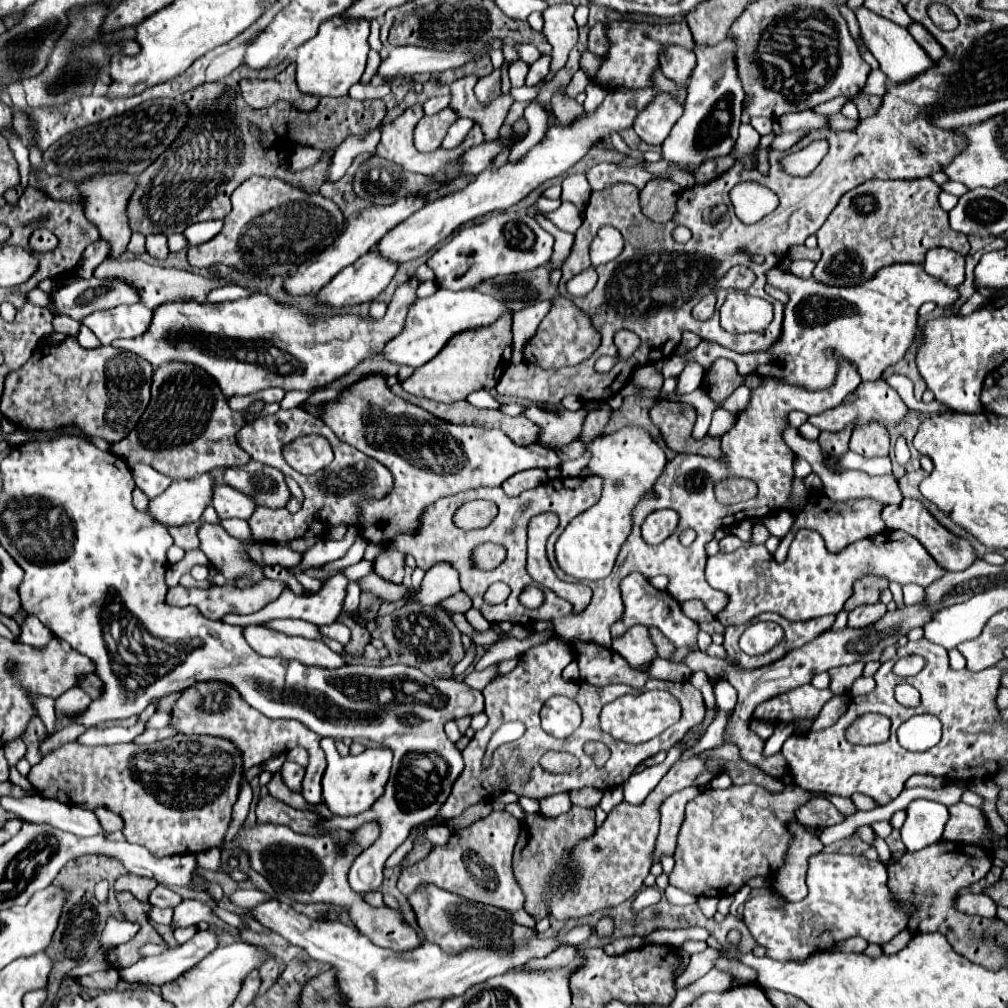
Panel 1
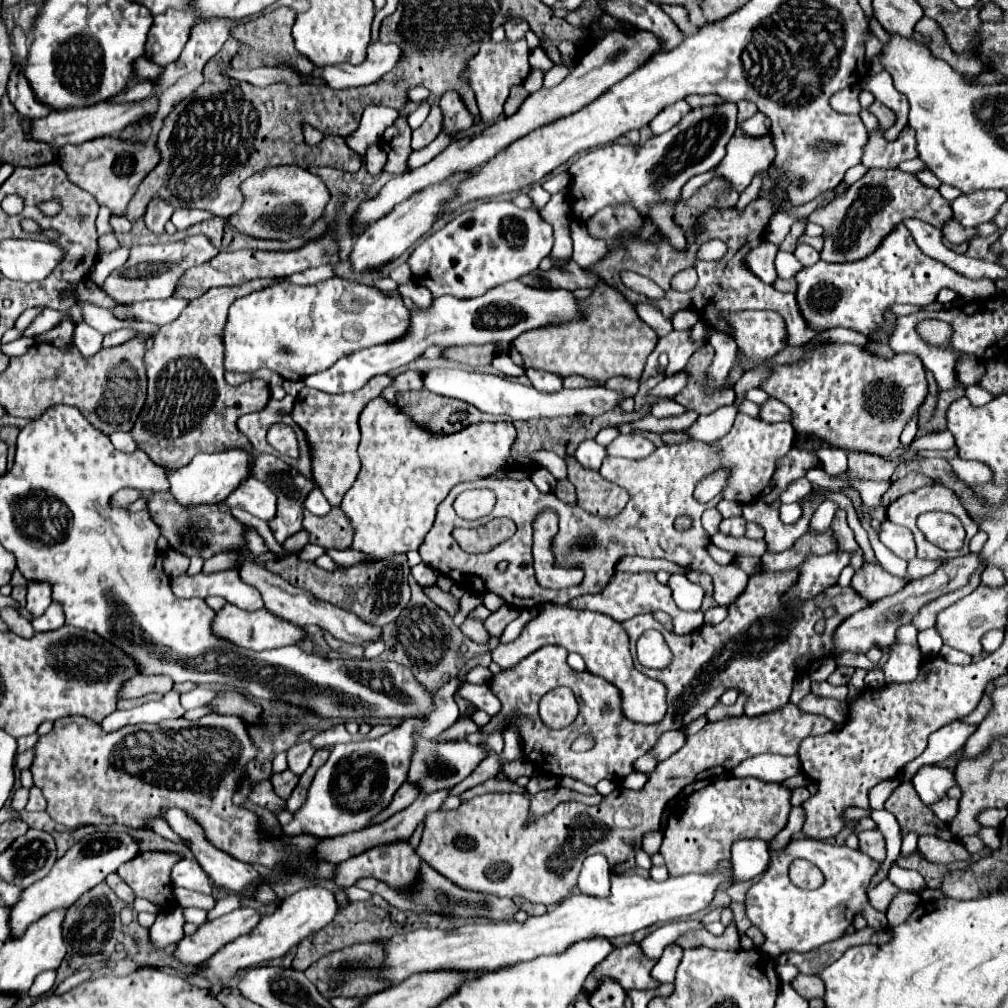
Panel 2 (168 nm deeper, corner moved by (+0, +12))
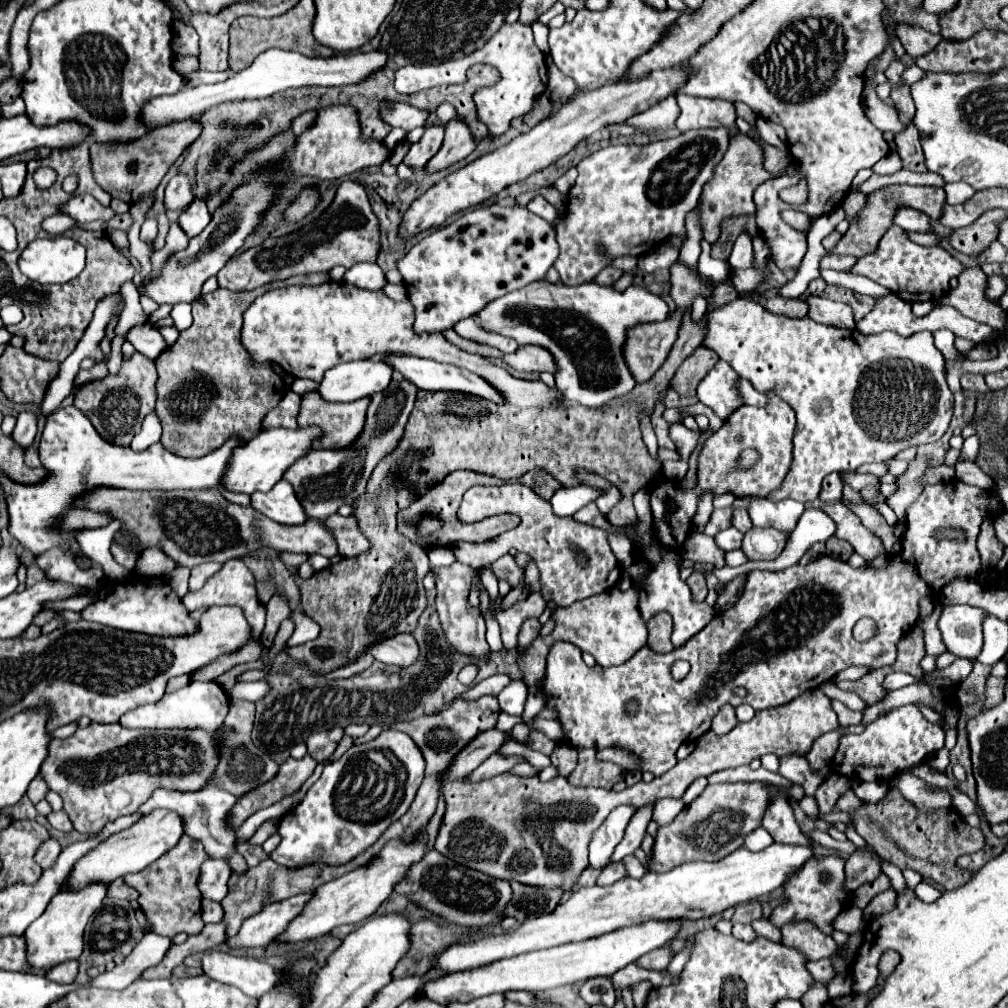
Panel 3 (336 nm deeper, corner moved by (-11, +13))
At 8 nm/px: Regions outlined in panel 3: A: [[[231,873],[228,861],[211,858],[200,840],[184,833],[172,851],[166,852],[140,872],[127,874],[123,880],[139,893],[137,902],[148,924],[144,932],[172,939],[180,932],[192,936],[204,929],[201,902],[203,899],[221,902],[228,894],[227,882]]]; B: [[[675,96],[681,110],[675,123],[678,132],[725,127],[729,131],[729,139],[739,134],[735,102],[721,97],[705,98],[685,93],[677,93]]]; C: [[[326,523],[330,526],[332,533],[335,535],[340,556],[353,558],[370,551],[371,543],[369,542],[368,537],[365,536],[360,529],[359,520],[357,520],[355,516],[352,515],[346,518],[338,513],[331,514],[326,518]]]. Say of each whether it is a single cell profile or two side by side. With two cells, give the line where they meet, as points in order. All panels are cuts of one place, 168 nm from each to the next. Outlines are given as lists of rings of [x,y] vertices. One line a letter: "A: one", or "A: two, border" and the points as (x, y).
A: two, border (210, 857), (200, 865), (196, 885), (203, 898)
B: one
C: one

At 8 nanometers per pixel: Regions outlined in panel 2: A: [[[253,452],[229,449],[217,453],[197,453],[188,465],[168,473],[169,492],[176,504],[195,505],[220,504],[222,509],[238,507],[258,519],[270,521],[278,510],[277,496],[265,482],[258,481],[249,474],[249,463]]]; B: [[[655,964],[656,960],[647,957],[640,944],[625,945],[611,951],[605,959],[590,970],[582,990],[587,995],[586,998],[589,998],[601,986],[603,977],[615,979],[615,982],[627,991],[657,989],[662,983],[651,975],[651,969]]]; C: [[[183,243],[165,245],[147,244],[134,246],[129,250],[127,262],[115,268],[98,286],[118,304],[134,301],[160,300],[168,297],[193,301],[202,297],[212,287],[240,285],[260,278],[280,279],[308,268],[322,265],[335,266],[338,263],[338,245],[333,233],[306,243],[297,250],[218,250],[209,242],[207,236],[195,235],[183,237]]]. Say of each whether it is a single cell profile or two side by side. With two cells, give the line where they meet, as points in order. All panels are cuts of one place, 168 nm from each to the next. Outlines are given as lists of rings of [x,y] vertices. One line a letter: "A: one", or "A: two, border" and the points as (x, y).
A: two, border (249, 476), (234, 489), (220, 504)
B: one
C: two, border (220, 252), (217, 252), (208, 260), (188, 268), (178, 278), (171, 293), (172, 296)

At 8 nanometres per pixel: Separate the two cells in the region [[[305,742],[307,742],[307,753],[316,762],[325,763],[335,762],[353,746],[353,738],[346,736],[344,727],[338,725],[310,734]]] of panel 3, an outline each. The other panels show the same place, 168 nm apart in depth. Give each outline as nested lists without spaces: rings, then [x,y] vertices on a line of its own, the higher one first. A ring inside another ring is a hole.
[[[338,725],[330,729],[321,729],[319,732],[314,732],[305,741],[307,742],[307,753],[316,762],[325,762],[334,753],[344,735],[344,727]]]
[[[344,735],[343,738],[341,738],[340,742],[338,743],[338,747],[336,747],[336,750],[334,750],[334,753],[331,754],[331,756],[326,759],[325,763],[332,763],[335,762],[335,760],[338,760],[346,753],[347,750],[349,750],[353,746],[353,738],[350,736]]]

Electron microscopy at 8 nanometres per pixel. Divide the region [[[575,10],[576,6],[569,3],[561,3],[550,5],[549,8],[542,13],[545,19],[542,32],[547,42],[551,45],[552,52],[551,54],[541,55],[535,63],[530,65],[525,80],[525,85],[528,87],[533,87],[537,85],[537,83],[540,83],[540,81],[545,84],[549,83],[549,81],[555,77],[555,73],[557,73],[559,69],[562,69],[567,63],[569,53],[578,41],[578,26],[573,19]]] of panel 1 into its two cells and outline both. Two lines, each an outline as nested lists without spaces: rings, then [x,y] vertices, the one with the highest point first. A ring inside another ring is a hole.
[[[569,3],[550,5],[542,15],[545,19],[542,29],[543,35],[551,45],[551,63],[549,73],[542,80],[549,83],[555,73],[562,69],[568,61],[571,49],[578,41],[578,26],[574,21],[576,6]]]
[[[550,54],[541,55],[535,63],[530,65],[525,85],[533,87],[537,83],[540,83],[546,77],[547,73],[549,73],[550,63]]]

